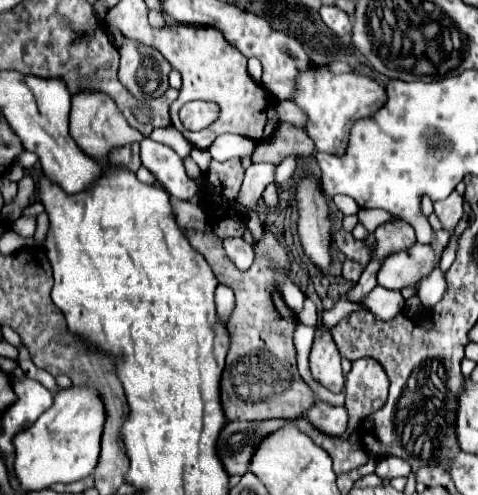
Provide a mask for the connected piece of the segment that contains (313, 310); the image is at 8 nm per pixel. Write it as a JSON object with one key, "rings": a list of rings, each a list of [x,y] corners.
{"rings":[[[306,298],[304,302],[304,308],[298,318],[305,325],[317,325],[318,324],[318,311],[316,305],[312,300]]]}

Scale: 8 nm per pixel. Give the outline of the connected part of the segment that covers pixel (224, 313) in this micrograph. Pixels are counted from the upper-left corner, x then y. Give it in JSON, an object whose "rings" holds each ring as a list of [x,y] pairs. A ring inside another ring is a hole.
{"rings":[[[219,284],[217,286],[217,292],[215,292],[215,302],[217,302],[217,316],[225,324],[227,318],[231,316],[231,312],[233,312],[233,304],[235,304],[233,290],[229,286]]]}

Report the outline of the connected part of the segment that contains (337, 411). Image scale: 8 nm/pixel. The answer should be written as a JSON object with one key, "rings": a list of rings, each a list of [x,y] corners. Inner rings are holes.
{"rings":[[[315,400],[315,406],[309,410],[307,420],[327,436],[343,436],[347,428],[347,410],[345,406],[335,408],[321,400]]]}

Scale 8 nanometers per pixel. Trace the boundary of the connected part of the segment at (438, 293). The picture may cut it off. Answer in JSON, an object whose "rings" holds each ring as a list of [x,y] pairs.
{"rings":[[[435,268],[435,272],[427,280],[421,282],[417,296],[421,298],[423,308],[425,310],[431,310],[443,298],[443,292],[445,292],[445,280],[443,280],[441,270]]]}

